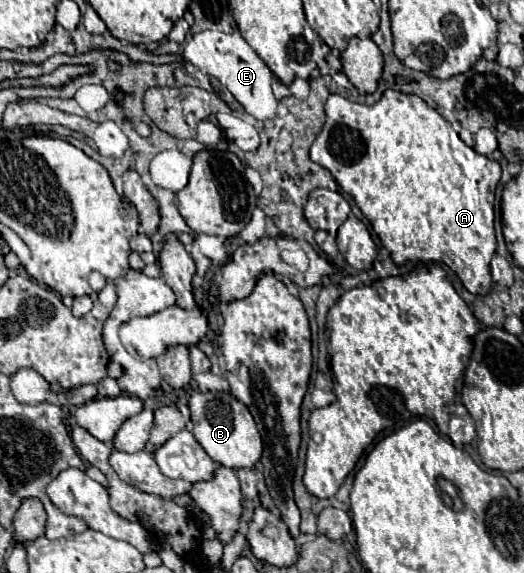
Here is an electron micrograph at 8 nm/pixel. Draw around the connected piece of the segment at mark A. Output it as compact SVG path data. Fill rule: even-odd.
M386 90L376 104L364 106L332 94L326 102L324 128L310 148L310 160L330 170L338 186L354 198L396 264L410 260L444 262L458 274L468 292L488 294L492 290L490 258L496 250L494 190L502 174L500 164L466 146L452 126L422 98Z

